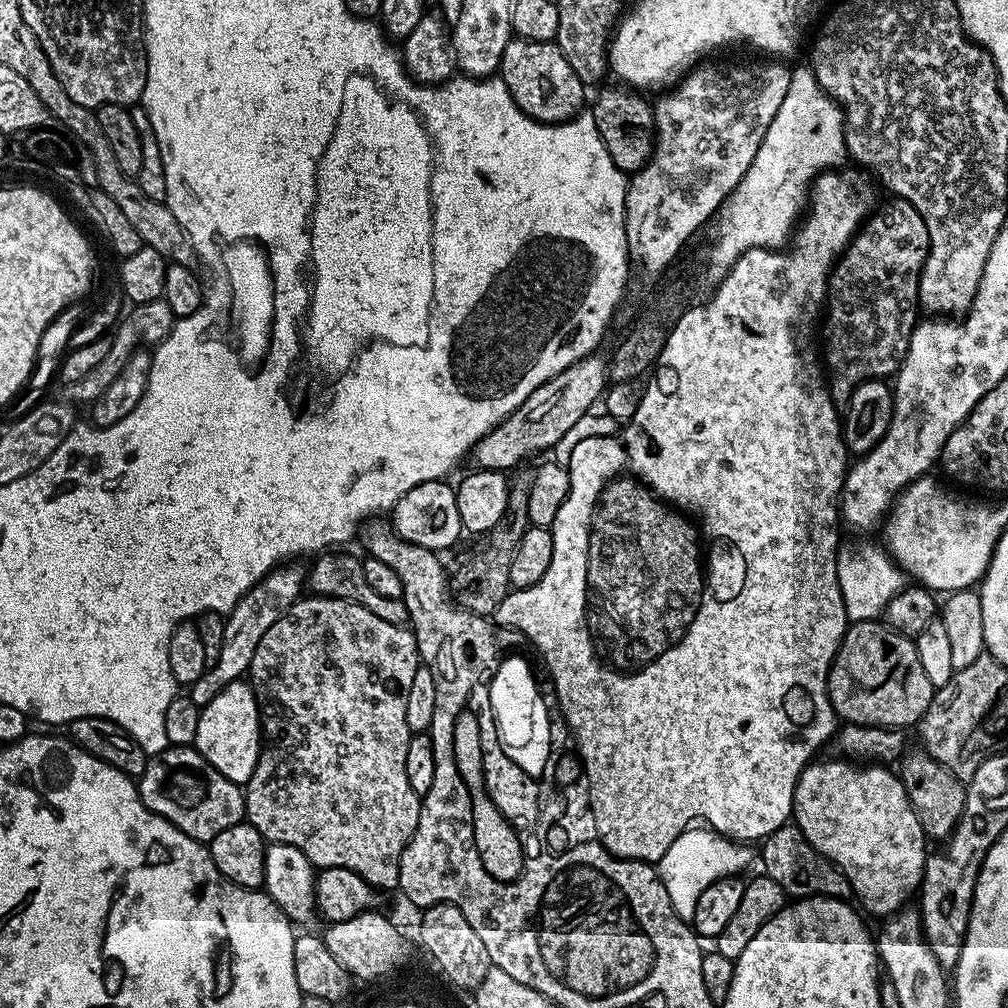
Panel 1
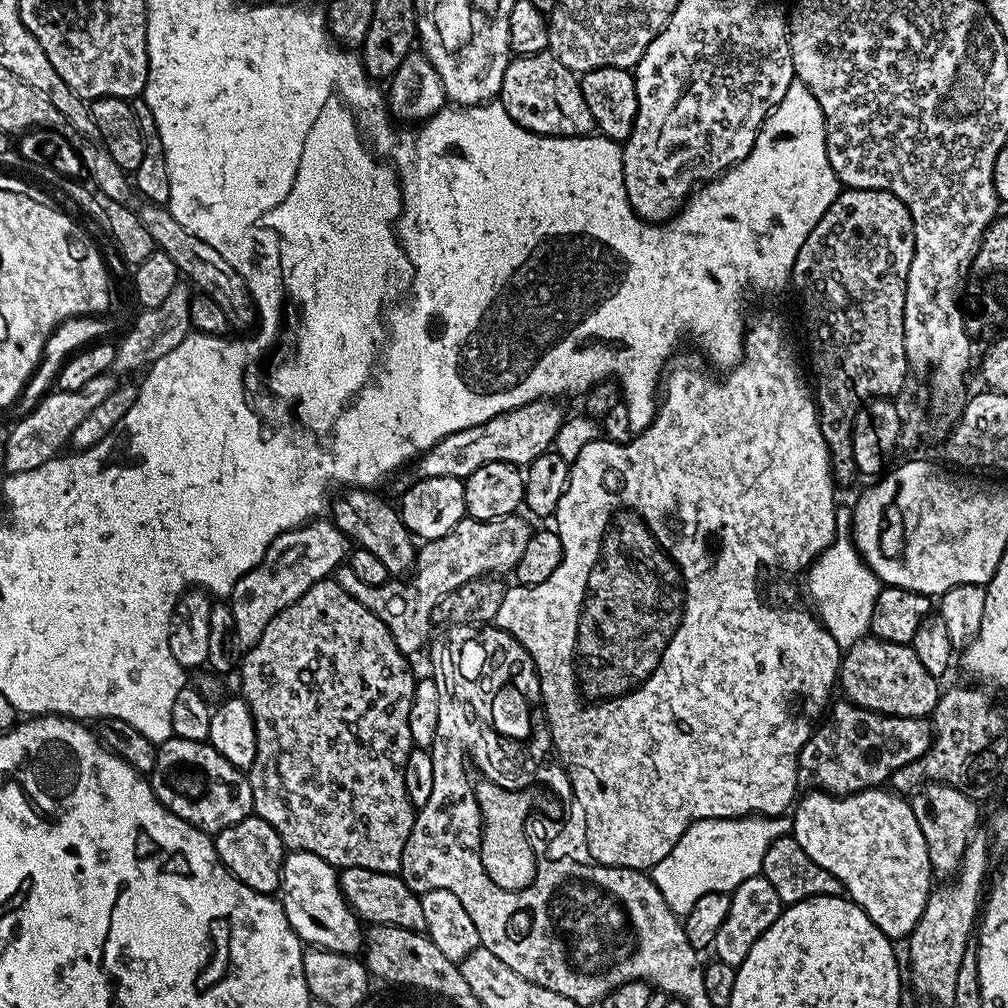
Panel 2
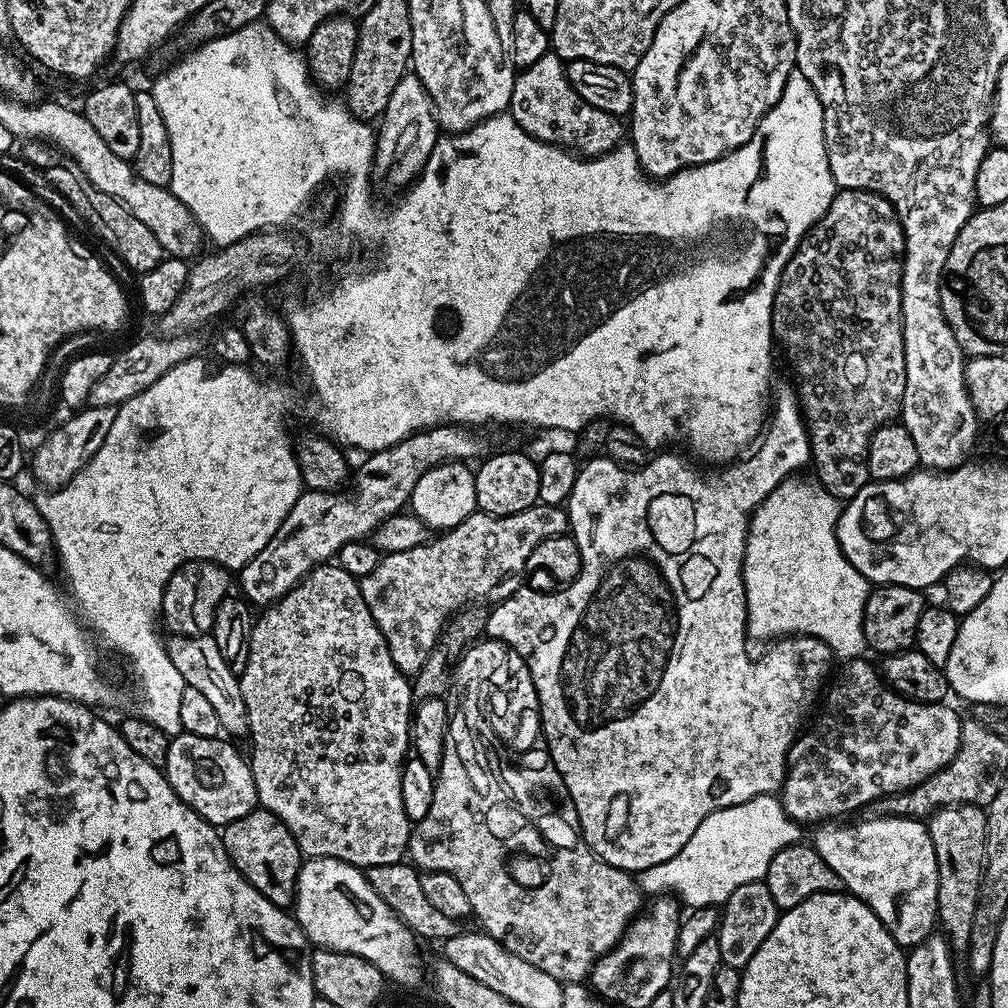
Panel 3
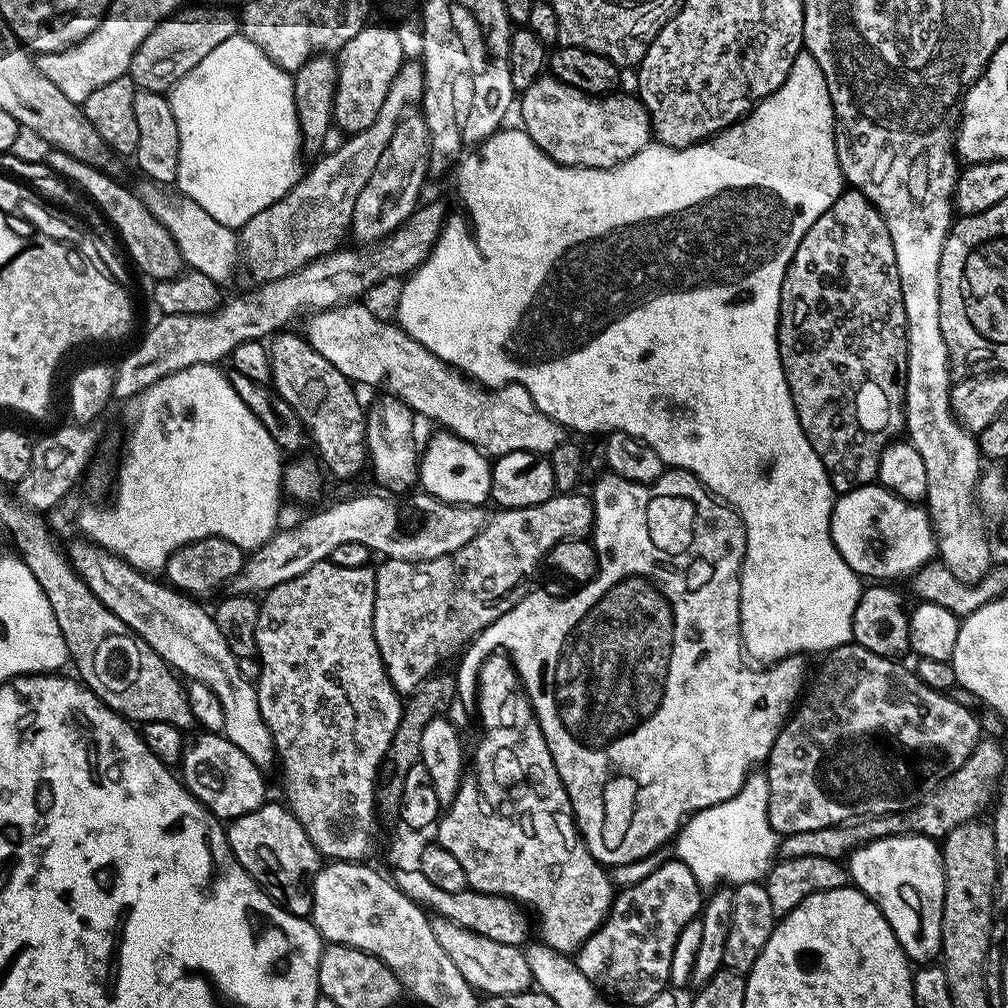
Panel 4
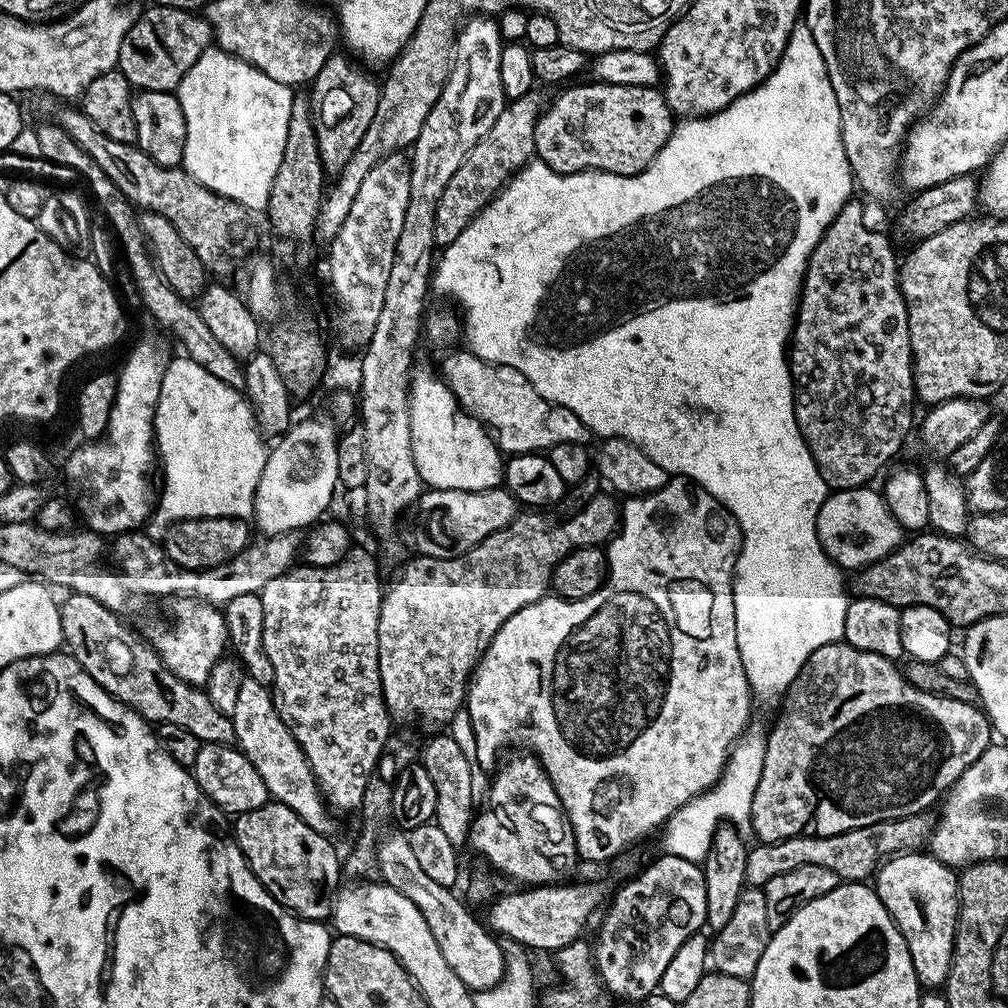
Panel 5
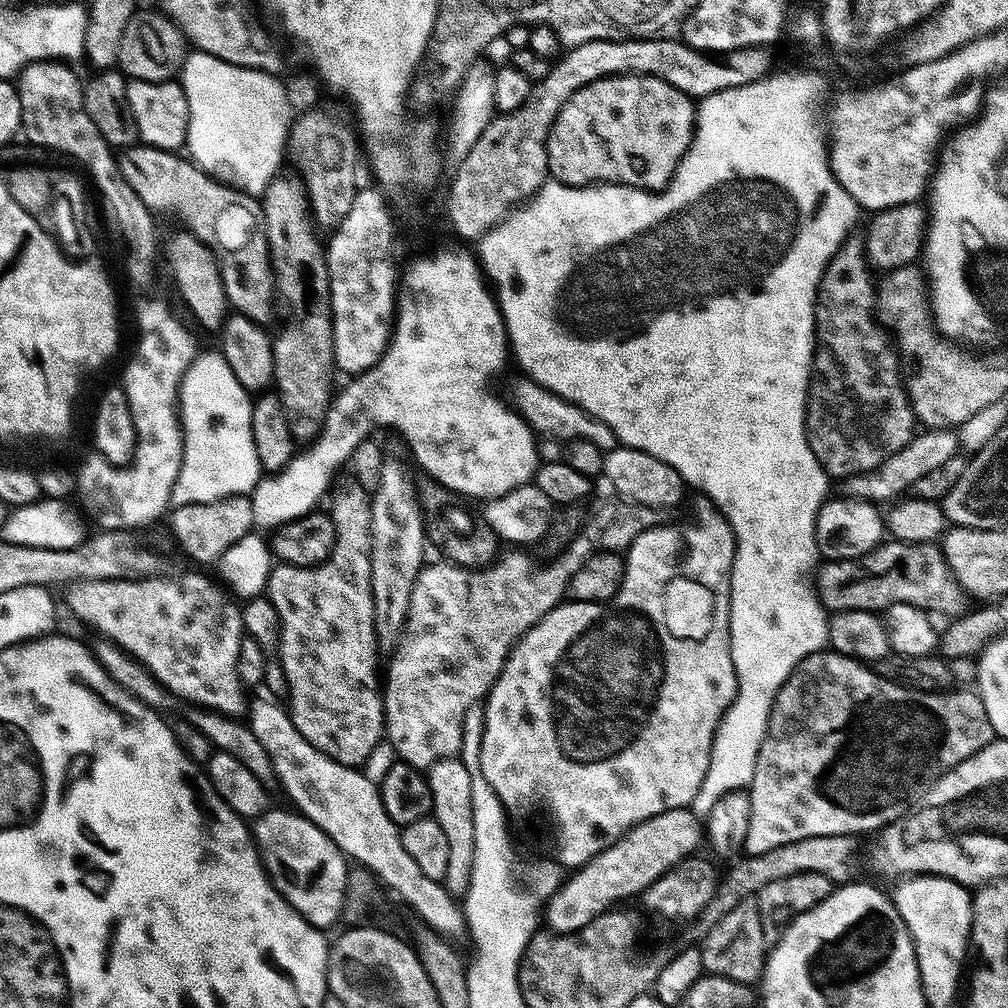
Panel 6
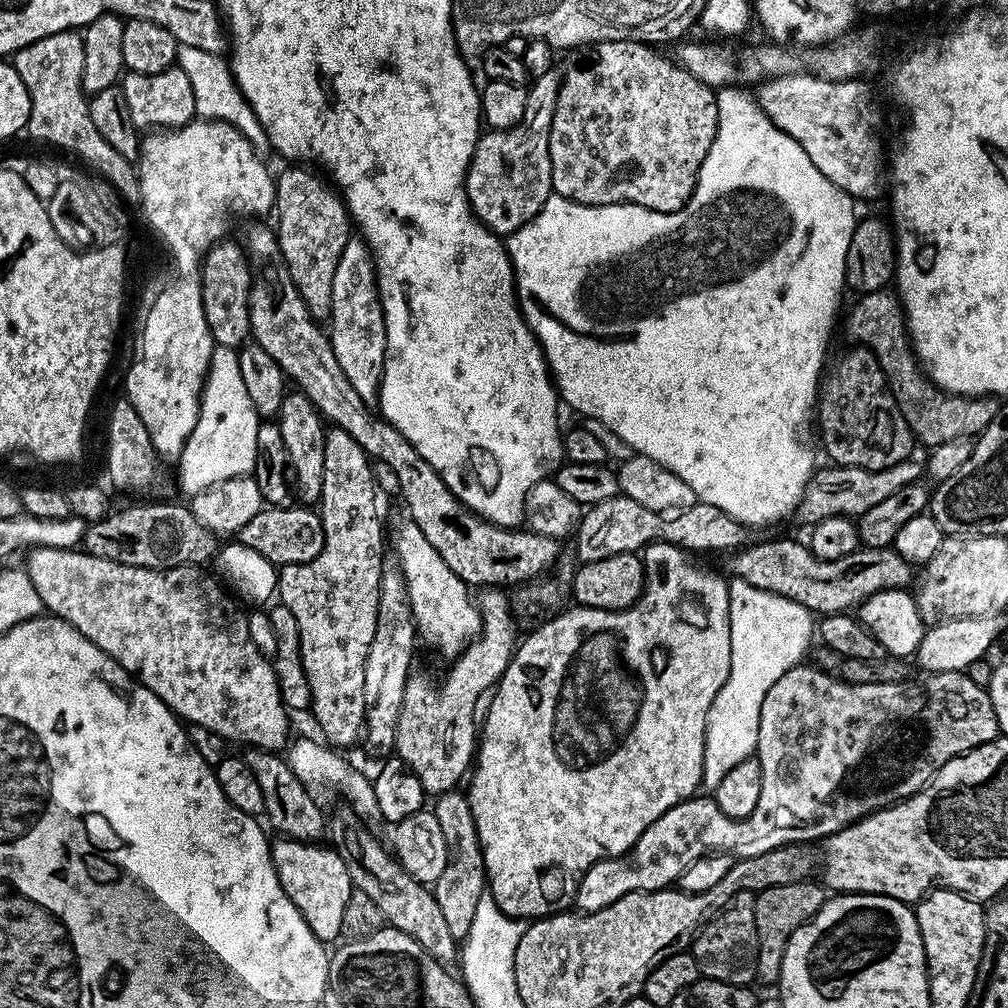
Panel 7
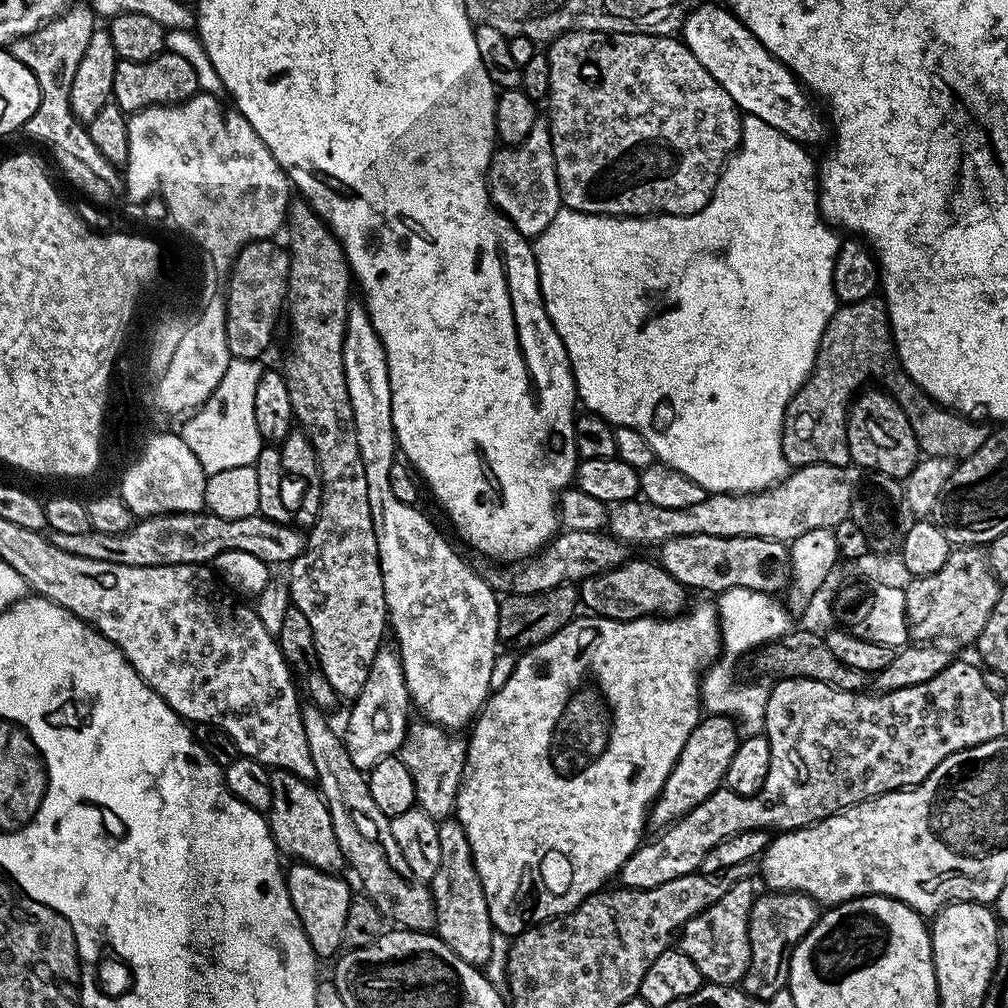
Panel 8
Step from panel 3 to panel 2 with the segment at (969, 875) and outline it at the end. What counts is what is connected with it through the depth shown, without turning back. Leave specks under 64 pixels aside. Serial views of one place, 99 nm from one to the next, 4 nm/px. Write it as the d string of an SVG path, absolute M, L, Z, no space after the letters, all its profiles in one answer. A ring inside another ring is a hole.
M929 782L911 793L910 803L918 826L922 826L922 838L926 838L933 873L937 877L944 876L940 878L951 877L960 868L966 846L977 831L976 823L980 820L977 801L949 784Z

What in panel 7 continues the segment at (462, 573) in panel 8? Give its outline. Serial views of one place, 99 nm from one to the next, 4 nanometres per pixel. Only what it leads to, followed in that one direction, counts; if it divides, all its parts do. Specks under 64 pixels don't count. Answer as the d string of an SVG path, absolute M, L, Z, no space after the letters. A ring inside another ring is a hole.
M349 239L346 250L342 250L342 258L338 258L338 270L334 270L330 323L330 339L338 366L342 366L350 386L358 390L358 398L370 406L375 405L386 358L386 322L376 285L376 266L372 262L372 252L363 239ZM411 522L400 524L396 528L396 537L391 537L390 544L396 547L395 559L399 561L401 573L404 575L406 590L409 594L410 610L412 611L413 622L416 626L419 639L428 643L430 647L437 648L442 655L447 658L455 658L480 635L482 631L482 621L480 619L480 609L474 596L471 596L470 585L462 582L450 566L446 566L446 561L442 559L442 554L426 542L426 534L418 530L418 526Z

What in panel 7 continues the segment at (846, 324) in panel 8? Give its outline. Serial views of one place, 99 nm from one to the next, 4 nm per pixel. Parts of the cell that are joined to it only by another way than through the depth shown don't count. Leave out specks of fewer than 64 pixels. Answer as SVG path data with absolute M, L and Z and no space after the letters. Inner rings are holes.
M895 291L866 292L848 312L848 332L863 346L876 355L888 377L888 387L892 390L897 406L902 410L910 426L913 437L931 450L954 438L969 436L975 438L994 422L1001 401L994 396L954 396L943 392L928 379L920 367L912 342L908 338L908 323L904 321L904 307Z

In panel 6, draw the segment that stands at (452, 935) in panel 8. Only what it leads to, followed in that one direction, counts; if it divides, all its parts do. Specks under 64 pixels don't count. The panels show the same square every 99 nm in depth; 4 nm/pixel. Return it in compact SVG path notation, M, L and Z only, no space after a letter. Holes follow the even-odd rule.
M458 758L439 760L426 770L432 795L431 819L442 826L446 846L450 846L446 861L446 874L442 881L450 895L463 898L470 886L470 870L474 867L474 810L470 794L470 770Z

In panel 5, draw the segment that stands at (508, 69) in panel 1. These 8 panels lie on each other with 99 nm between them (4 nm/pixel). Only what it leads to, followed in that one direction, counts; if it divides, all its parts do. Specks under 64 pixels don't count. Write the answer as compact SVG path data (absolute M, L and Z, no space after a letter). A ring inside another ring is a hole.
M573 83L565 87L556 101L549 103L540 114L534 130L536 156L550 170L562 174L575 172L609 172L619 176L633 176L650 166L650 162L662 150L672 136L674 113L659 87L614 86L613 84Z

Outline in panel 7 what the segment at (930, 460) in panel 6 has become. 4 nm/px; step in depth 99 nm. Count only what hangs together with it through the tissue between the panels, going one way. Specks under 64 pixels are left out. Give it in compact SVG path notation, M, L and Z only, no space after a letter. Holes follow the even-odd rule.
M909 458L889 468L883 468L881 472L871 472L865 468L827 467L821 472L820 469L813 471L808 485L804 488L800 505L796 507L795 519L800 519L802 523L808 524L807 526L815 526L831 516L857 518L866 514L872 506L884 502L908 483L919 481L922 476L922 464L920 460L916 461L916 458Z

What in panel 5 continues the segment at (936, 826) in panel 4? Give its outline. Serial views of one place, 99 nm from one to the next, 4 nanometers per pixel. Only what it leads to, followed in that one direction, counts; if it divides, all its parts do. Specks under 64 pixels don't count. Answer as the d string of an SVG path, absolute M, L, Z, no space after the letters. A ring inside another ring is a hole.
M926 811L903 816L900 820L883 820L870 826L858 826L842 834L795 836L777 844L756 842L748 849L744 883L753 888L763 888L766 882L770 882L770 878L786 874L789 870L798 870L798 866L826 866L826 870L834 870L834 874L838 874L841 881L864 882L885 860L891 860L902 852L923 849L927 840L932 837L933 827L933 813Z

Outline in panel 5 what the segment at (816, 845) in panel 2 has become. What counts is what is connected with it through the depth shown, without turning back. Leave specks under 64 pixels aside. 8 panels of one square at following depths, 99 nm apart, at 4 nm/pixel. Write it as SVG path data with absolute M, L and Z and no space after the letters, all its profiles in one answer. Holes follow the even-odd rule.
M927 851L902 852L880 865L874 876L874 887L882 906L886 906L886 910L894 918L902 938L906 938L906 946L910 950L910 962L914 962L914 974L921 989L939 989L948 981L950 958L954 954L954 934L960 909L957 873L947 864L938 862Z

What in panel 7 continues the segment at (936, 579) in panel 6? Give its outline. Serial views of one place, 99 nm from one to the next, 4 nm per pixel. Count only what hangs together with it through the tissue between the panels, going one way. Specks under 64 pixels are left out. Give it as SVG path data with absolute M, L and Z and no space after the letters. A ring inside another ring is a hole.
M764 540L761 544L750 544L733 555L737 556L732 560L731 575L758 590L790 598L813 614L848 612L882 590L907 589L913 583L913 565L903 560L893 547L861 547L842 558L819 560L807 543L799 544L796 540Z

